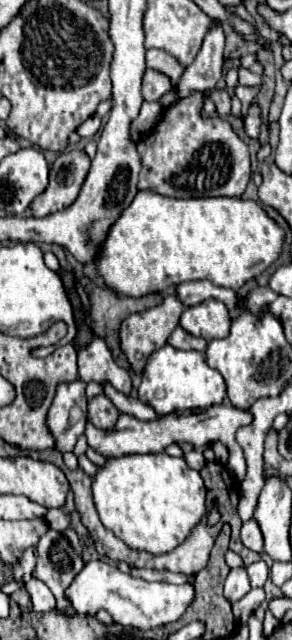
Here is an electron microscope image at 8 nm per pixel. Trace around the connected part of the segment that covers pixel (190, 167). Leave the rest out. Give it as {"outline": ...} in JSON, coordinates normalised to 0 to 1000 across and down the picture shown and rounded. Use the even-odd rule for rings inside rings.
{"outline":[[[658,147],[568,169],[548,194],[473,222],[486,247],[486,269],[473,297],[521,297],[589,309],[699,309],[788,306],[822,309],[856,284],[856,241],[849,228],[815,216],[795,197],[733,181],[692,181],[699,153]]]}

